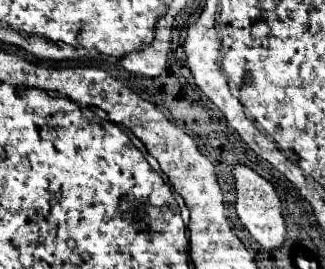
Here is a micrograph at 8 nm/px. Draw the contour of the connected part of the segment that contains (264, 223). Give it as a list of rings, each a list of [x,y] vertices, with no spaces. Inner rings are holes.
[[[239,165],[239,167],[235,167],[233,175],[235,175],[235,189],[237,189],[237,215],[239,215],[239,221],[243,223],[243,227],[251,233],[251,237],[265,251],[281,249],[283,243],[285,243],[287,227],[285,227],[283,213],[281,213],[281,199],[279,199],[275,187],[249,167]]]

